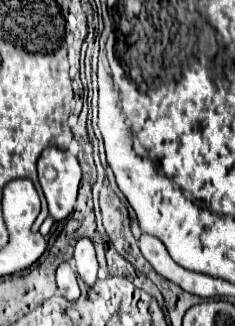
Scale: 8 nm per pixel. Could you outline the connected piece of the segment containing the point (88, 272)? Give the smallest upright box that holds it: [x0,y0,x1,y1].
[74,238,98,286]

